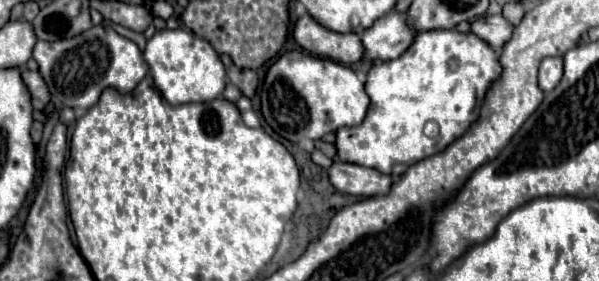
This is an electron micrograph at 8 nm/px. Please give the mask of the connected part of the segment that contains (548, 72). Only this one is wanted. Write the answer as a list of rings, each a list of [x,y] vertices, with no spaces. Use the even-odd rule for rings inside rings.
[[[544,58],[538,70],[538,86],[542,92],[550,92],[562,80],[562,58]]]

